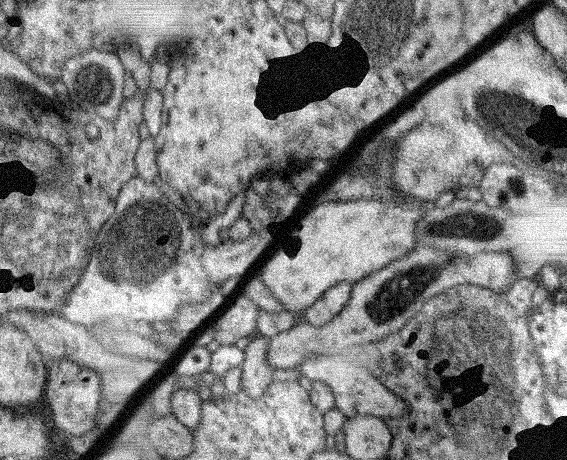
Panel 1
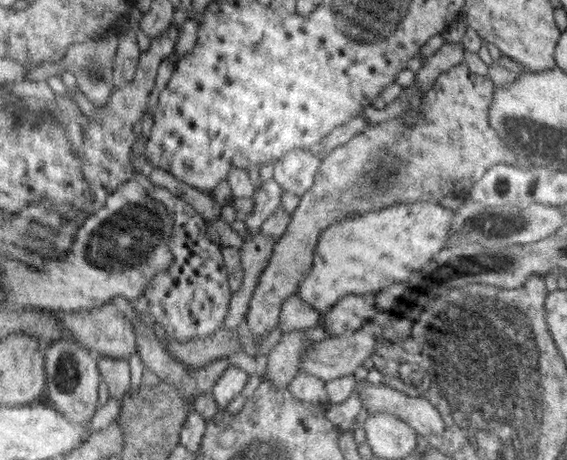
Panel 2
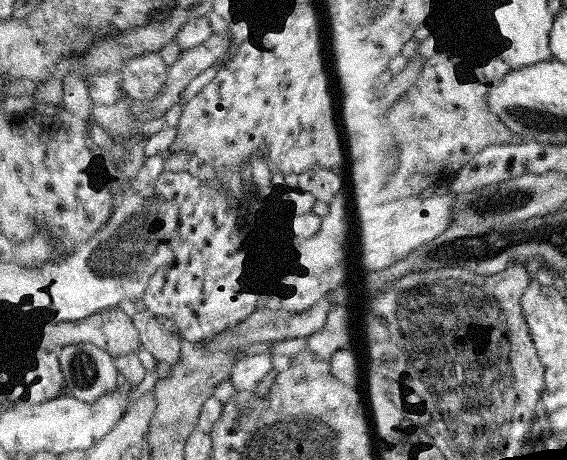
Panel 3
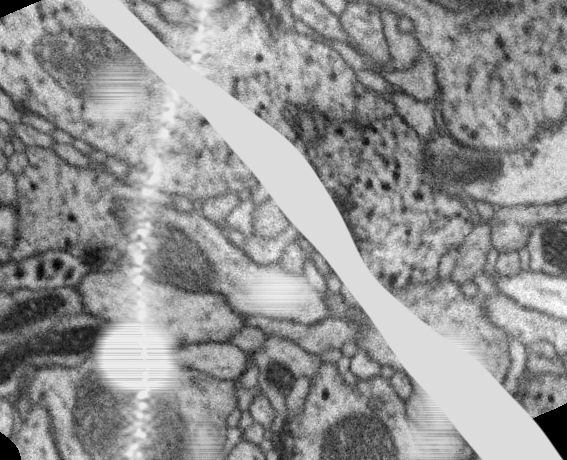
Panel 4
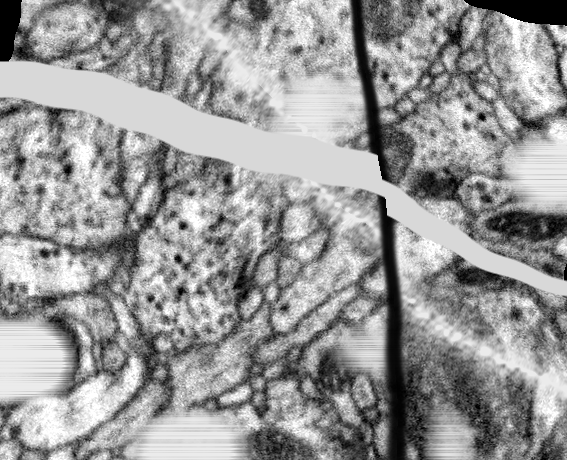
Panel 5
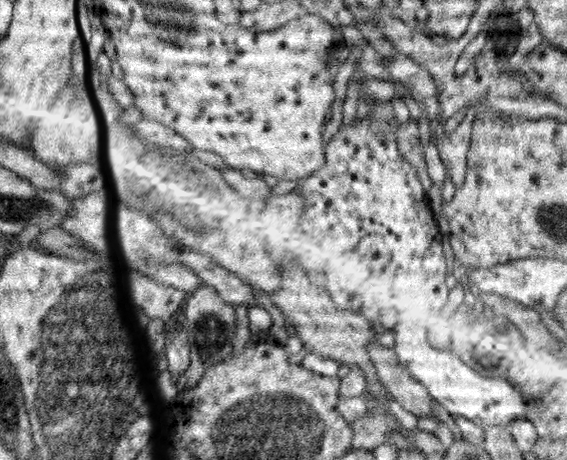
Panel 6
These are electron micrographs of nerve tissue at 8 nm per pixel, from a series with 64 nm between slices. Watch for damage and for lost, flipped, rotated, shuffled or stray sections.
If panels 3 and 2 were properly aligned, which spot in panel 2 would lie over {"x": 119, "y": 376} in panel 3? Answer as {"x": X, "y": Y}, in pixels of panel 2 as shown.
{"x": 103, "y": 381}

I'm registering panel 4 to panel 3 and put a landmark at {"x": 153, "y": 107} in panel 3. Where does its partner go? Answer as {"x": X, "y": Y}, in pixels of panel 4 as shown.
{"x": 371, "y": 50}

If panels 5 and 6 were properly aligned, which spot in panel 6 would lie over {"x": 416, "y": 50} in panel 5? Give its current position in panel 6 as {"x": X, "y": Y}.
{"x": 136, "y": 46}

